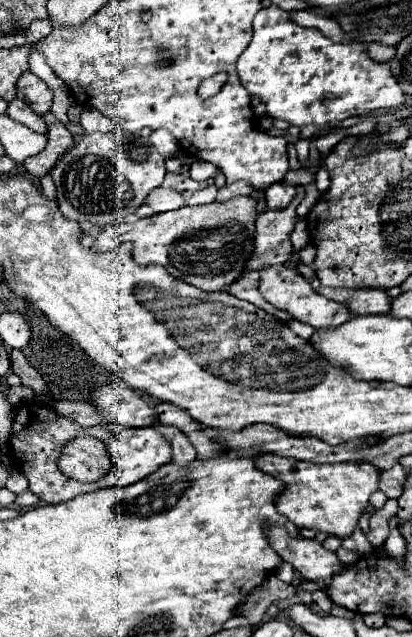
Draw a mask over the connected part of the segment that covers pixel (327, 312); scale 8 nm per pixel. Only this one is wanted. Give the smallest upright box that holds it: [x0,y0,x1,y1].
[259,266,353,328]

